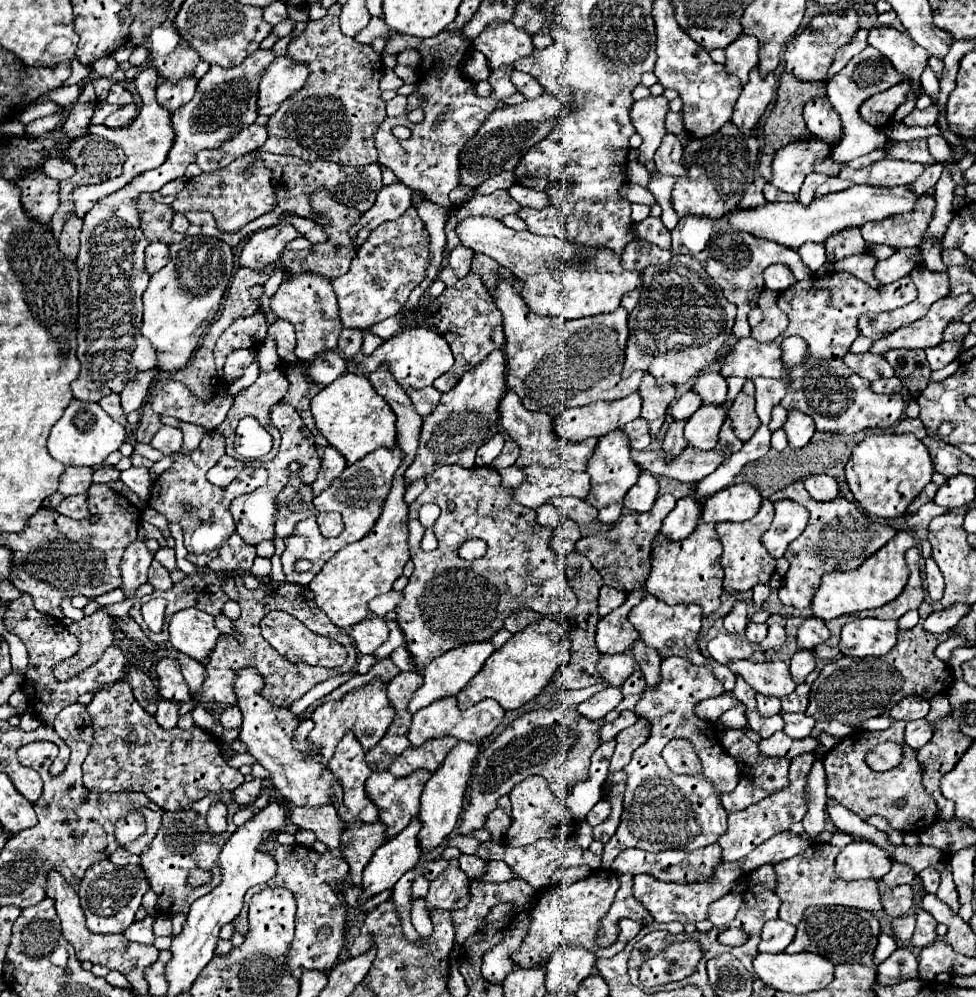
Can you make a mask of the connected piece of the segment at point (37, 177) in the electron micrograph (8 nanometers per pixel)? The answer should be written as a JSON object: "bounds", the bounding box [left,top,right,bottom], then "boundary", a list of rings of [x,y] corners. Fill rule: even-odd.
{"bounds":[16,169,58,225],"boundary":[[[40,169],[18,179],[16,185],[22,191],[24,211],[38,223],[50,225],[52,215],[58,209],[58,181],[46,177]]]}

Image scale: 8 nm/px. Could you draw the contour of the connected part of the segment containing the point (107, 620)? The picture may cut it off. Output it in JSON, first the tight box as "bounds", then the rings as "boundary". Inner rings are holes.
{"bounds":[54,607,116,681],"boundary":[[[100,607],[96,613],[84,617],[78,623],[72,623],[68,631],[78,637],[80,651],[70,659],[60,661],[58,667],[54,667],[54,677],[58,681],[72,679],[80,671],[92,667],[102,657],[102,653],[114,643],[116,621],[106,609]]]}

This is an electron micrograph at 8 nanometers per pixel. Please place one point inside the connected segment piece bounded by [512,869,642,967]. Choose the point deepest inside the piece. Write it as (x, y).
(569, 916)

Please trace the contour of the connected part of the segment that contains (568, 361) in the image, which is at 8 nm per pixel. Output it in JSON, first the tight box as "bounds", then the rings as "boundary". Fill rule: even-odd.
{"bounds":[494,283,644,413],"boundary":[[[508,283],[498,285],[494,299],[504,317],[508,361],[506,385],[518,393],[526,409],[562,413],[570,405],[580,407],[598,399],[622,399],[638,389],[644,375],[642,371],[634,371],[628,379],[620,377],[628,337],[626,309],[620,307],[616,313],[600,313],[576,321],[540,317],[524,309],[524,299],[516,295]]]}

